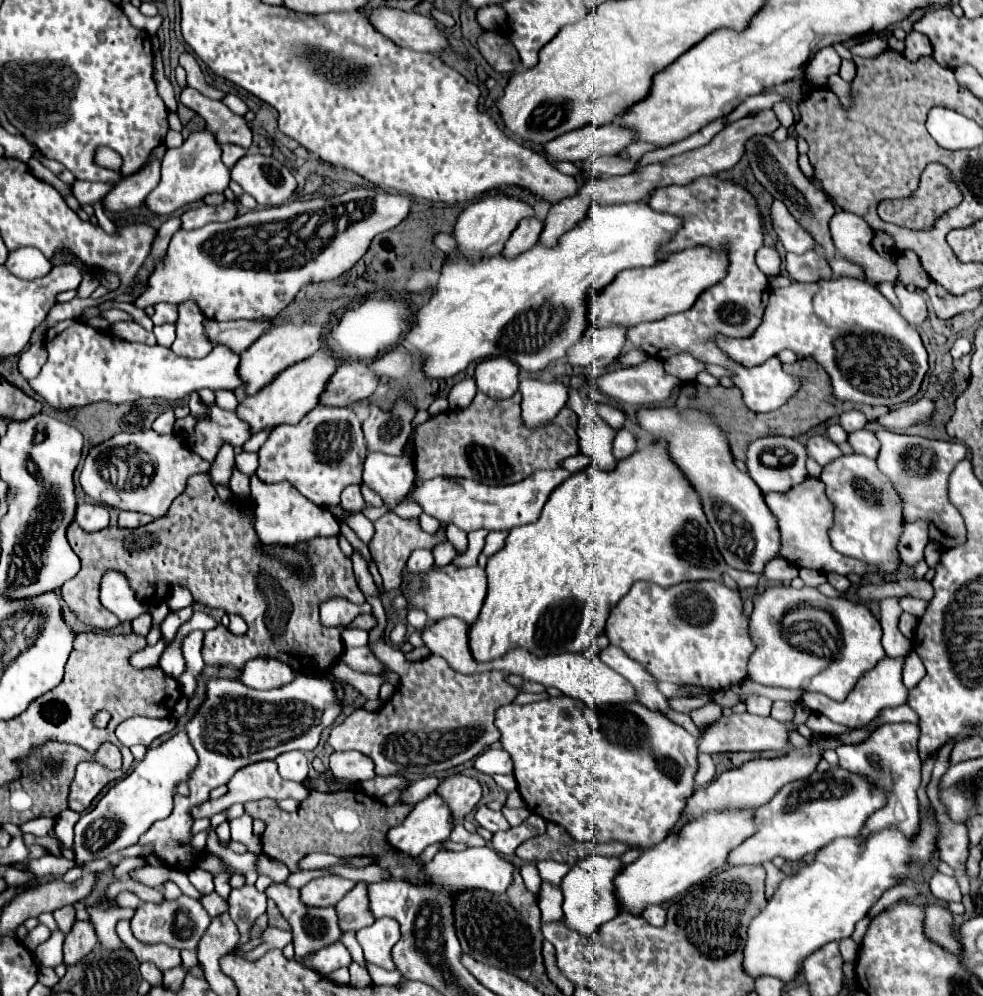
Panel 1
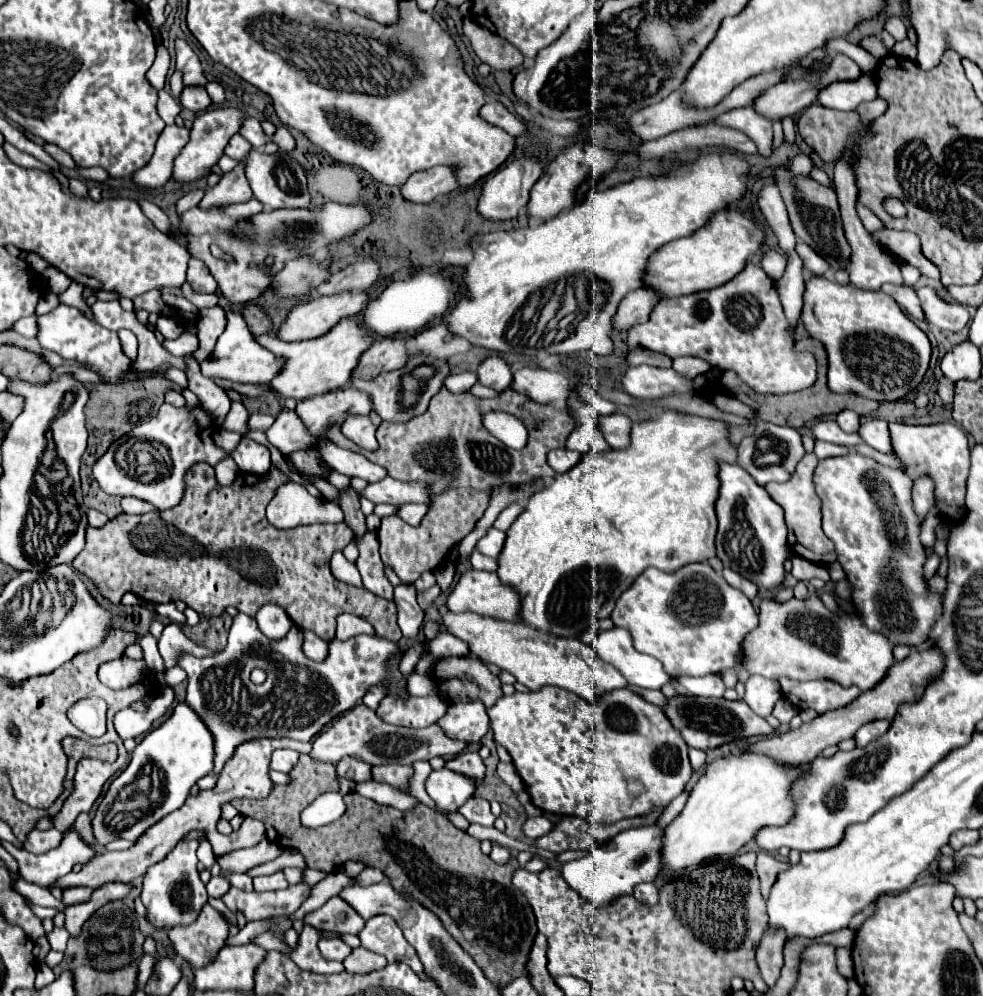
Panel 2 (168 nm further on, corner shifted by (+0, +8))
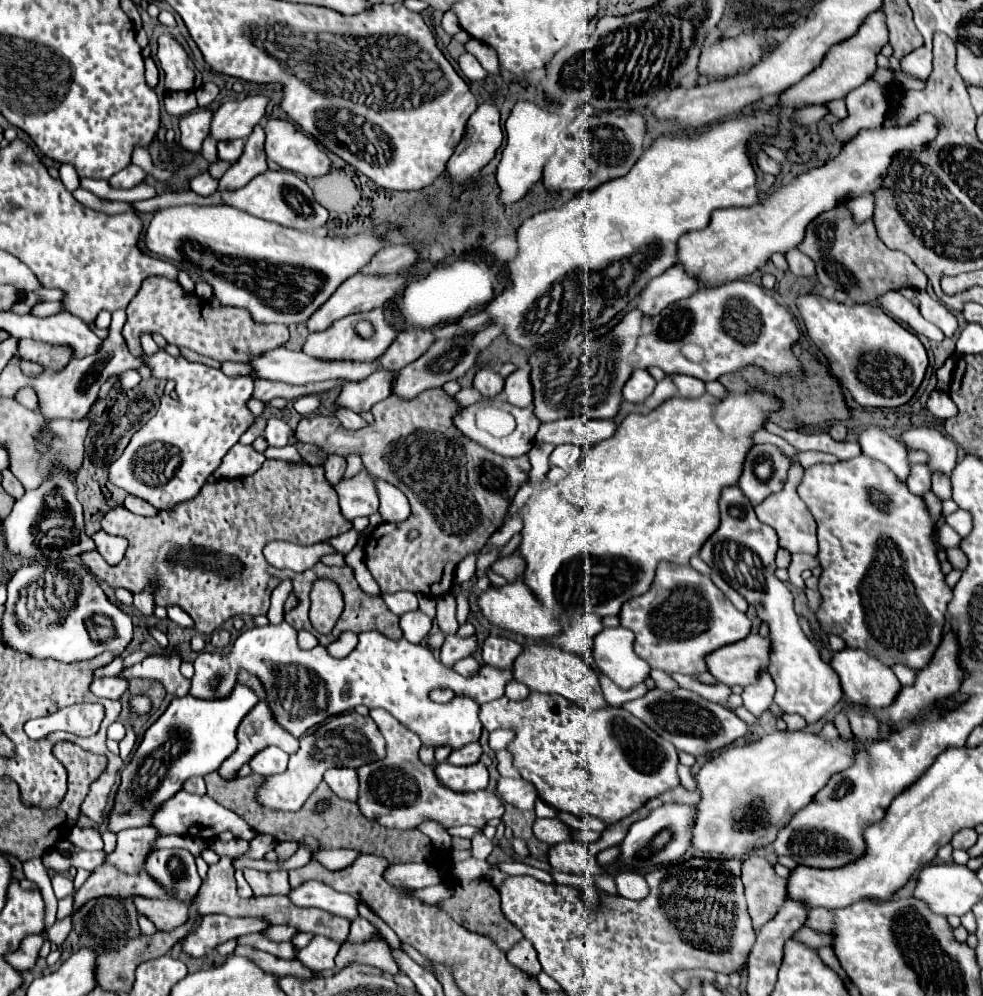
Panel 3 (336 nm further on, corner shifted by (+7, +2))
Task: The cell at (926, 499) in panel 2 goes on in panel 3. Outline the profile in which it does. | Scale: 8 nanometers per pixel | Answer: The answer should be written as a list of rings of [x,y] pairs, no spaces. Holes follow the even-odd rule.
[[[913,464],[911,474],[909,474],[905,484],[917,496],[923,496],[925,492],[929,492],[931,490],[931,470],[929,470],[929,466],[927,464]]]

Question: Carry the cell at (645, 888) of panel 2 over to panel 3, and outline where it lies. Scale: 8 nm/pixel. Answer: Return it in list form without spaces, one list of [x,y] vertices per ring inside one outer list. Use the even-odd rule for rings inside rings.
[[[619,870],[615,874],[615,884],[617,884],[617,892],[623,898],[641,900],[649,894],[649,886],[647,886],[643,874],[633,872],[633,870]]]

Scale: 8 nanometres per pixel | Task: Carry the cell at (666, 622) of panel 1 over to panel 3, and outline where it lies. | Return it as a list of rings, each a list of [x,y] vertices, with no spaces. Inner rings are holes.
[[[661,562],[657,576],[643,596],[637,596],[621,608],[621,626],[635,634],[635,654],[651,668],[667,674],[705,672],[705,654],[749,636],[751,620],[739,612],[725,594],[691,566]]]

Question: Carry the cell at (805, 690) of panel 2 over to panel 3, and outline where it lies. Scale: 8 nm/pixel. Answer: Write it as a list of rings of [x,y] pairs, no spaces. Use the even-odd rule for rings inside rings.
[[[729,486],[721,492],[721,524],[707,538],[699,556],[711,568],[717,564],[721,578],[729,582],[749,604],[757,608],[757,616],[769,626],[771,640],[771,662],[769,674],[775,680],[775,704],[785,712],[801,714],[809,724],[821,720],[843,696],[839,676],[835,670],[825,664],[815,650],[815,646],[807,640],[799,626],[799,618],[793,610],[793,596],[789,588],[777,580],[775,576],[775,552],[777,534],[773,534],[771,526],[765,526],[755,518],[751,502],[741,494],[737,486]]]

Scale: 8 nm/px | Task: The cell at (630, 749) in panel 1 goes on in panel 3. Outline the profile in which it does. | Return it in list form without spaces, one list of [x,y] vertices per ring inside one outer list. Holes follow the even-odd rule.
[[[531,692],[527,700],[513,702],[501,696],[479,708],[479,720],[485,730],[493,732],[497,728],[513,728],[517,732],[515,740],[509,744],[515,768],[521,776],[535,784],[539,798],[551,804],[559,812],[569,812],[577,816],[597,816],[607,824],[615,824],[641,808],[647,800],[663,794],[669,788],[679,786],[677,774],[677,750],[671,742],[665,742],[659,734],[653,734],[649,726],[633,718],[627,710],[609,706],[607,710],[585,710],[575,702],[561,698],[559,694],[539,694]]]

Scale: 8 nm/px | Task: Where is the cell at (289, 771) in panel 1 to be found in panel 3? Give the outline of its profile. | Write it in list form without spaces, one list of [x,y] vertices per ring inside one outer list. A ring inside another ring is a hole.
[[[267,746],[257,752],[247,764],[253,772],[263,776],[270,776],[284,772],[287,768],[289,756],[277,746]]]

